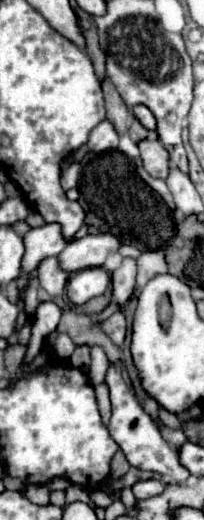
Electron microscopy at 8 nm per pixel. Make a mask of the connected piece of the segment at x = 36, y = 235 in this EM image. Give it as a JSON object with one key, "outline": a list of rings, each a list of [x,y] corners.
{"outline":[[[44,224],[40,228],[32,228],[24,234],[24,258],[20,266],[20,276],[16,278],[18,290],[22,292],[30,280],[30,274],[40,266],[40,262],[48,256],[58,256],[64,250],[66,242],[60,234],[58,224]]]}

